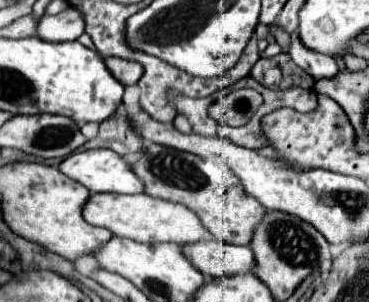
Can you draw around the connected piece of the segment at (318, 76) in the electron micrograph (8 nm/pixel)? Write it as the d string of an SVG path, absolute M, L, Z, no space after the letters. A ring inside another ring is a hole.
M292 34L292 46L290 46L290 56L292 60L306 70L314 80L322 80L322 78L336 78L336 74L340 72L338 64L324 56L324 54L312 54L312 50L304 50L304 46L300 46L300 42L296 42L296 34Z

